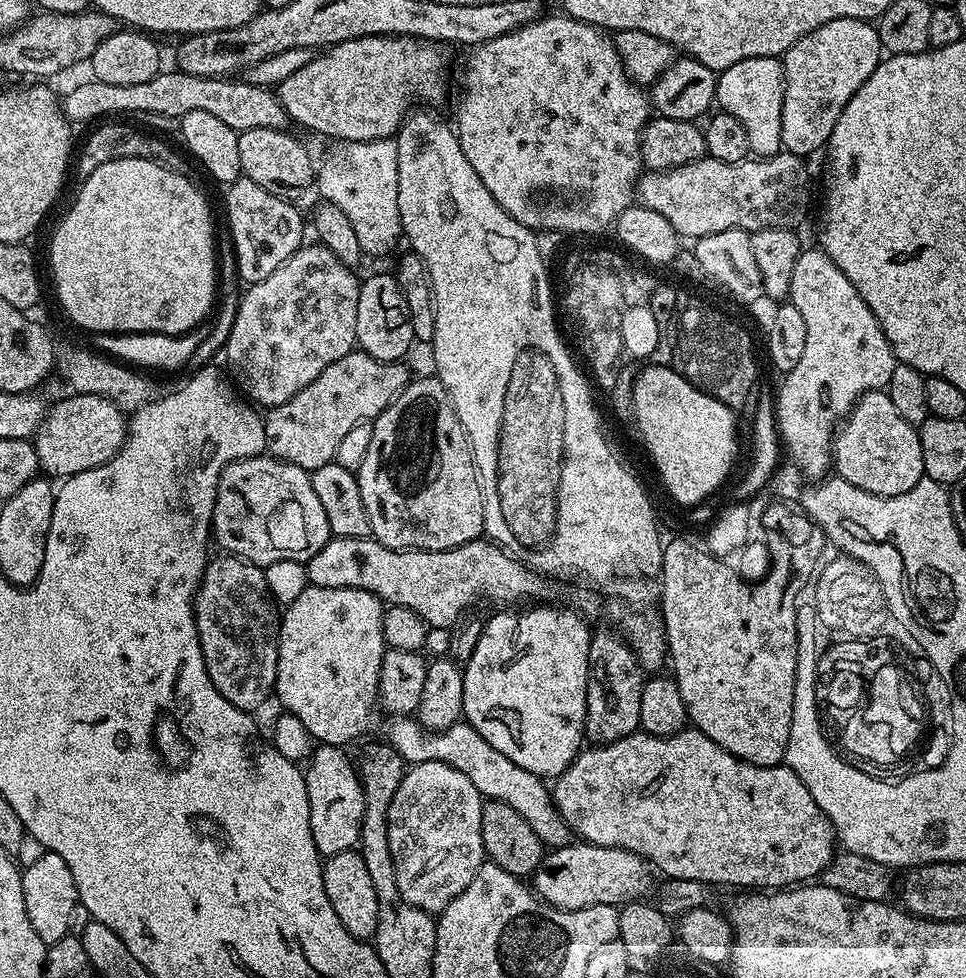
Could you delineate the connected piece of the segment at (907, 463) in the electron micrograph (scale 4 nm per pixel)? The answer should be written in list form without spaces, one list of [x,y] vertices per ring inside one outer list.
[[[887,391],[865,392],[856,401],[851,412],[844,417],[832,441],[832,463],[837,477],[875,496],[893,496],[906,494],[906,490],[914,490],[919,480],[925,479],[922,462],[922,442],[917,425],[906,422],[894,402],[890,402]]]

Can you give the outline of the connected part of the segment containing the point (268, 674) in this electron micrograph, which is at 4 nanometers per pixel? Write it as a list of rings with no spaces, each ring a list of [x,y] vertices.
[[[220,554],[217,560],[209,559],[192,609],[210,682],[226,702],[255,713],[273,699],[278,670],[278,608],[268,591],[264,568],[240,556]]]

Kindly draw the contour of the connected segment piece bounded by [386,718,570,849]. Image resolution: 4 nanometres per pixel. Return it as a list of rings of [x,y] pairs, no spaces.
[[[396,718],[391,723],[392,729],[386,736],[387,743],[396,748],[398,754],[409,765],[422,762],[442,762],[446,766],[454,766],[454,770],[462,770],[462,774],[466,774],[466,778],[470,778],[470,782],[474,782],[481,797],[488,800],[501,800],[506,806],[518,810],[518,814],[522,814],[522,818],[526,818],[530,830],[534,830],[534,834],[538,834],[540,841],[549,849],[562,848],[569,843],[570,829],[561,818],[556,803],[552,801],[549,785],[530,770],[522,770],[522,766],[518,766],[518,762],[510,762],[510,758],[506,758],[506,754],[494,750],[494,746],[490,746],[490,742],[486,742],[486,738],[482,738],[482,734],[478,734],[478,730],[474,730],[474,726],[470,726],[466,722],[457,722],[444,729],[443,732],[430,732],[421,728],[419,723],[412,718]]]

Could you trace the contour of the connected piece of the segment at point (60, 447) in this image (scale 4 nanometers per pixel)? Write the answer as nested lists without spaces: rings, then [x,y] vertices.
[[[86,393],[68,394],[65,400],[58,401],[53,408],[51,405],[36,431],[34,443],[41,469],[49,477],[67,478],[110,462],[127,439],[128,425],[119,403],[107,400],[105,396]]]

